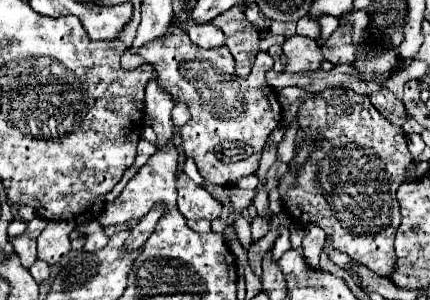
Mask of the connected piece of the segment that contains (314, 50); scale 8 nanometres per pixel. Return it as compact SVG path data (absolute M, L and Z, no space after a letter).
M300 34L286 38L286 42L282 44L282 52L286 60L284 72L290 72L290 74L302 72L302 70L318 70L324 60L316 40Z

